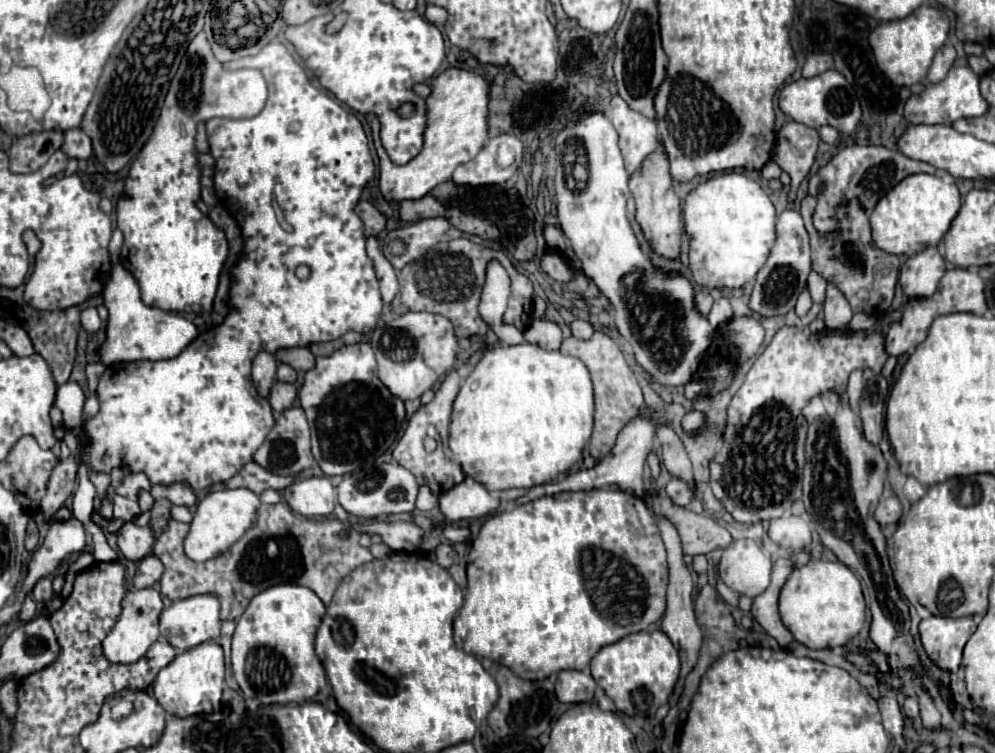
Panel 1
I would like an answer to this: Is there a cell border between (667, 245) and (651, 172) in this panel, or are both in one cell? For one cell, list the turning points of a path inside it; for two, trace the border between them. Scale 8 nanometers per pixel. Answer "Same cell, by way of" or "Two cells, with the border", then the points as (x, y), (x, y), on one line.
Same cell, by way of (663, 240), (663, 225)

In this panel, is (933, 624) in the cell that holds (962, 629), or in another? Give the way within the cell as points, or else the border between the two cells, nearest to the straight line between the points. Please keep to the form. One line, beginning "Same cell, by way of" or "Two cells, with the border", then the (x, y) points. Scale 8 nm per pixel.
Same cell, by way of (958, 635)

